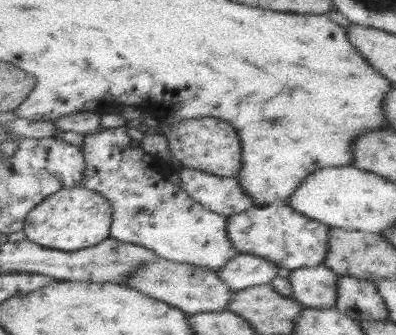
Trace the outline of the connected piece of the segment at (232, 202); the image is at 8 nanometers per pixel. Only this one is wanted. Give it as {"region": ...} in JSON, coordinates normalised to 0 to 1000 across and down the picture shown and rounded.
{"region":[[[470,496],[455,501],[452,513],[467,570],[477,573],[490,597],[563,648],[598,642],[657,615],[644,609],[639,588],[611,561],[598,528],[545,525],[540,516]]]}

